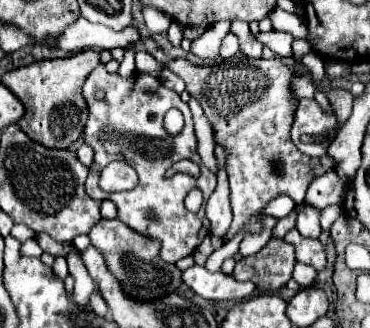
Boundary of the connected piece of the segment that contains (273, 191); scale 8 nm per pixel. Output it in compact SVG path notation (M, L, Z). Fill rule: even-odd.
M239 52L235 58L213 66L195 66L189 60L169 62L169 68L187 84L187 92L199 100L213 128L215 144L221 142L221 146L229 150L229 162L225 162L225 166L231 186L233 219L227 236L223 238L225 242L279 194L287 194L295 204L303 204L311 180L317 178L311 174L325 174L337 166L329 154L311 158L301 154L291 142L289 128L297 108L297 98L289 94L289 68L281 62L255 62L251 58L247 58L247 64L233 66L233 60L241 58L245 58L245 54Z

